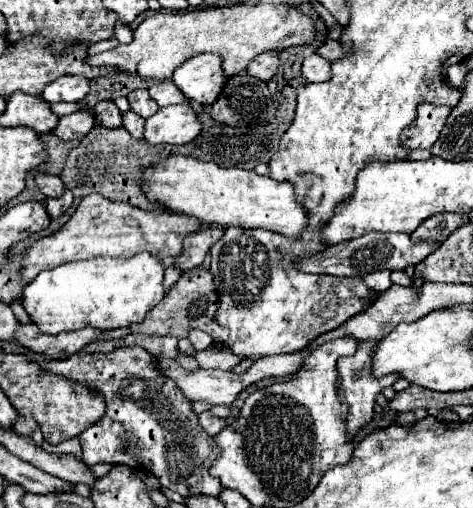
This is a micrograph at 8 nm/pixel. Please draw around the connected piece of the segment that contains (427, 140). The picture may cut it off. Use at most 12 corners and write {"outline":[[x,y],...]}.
{"outline":[[418,104],[416,122],[402,132],[406,148],[432,148],[450,106]]}

